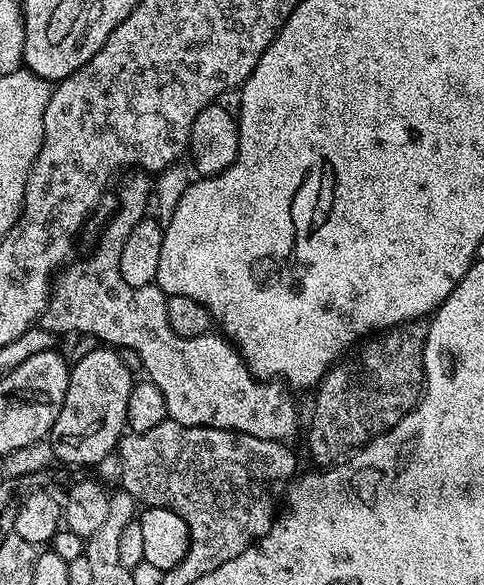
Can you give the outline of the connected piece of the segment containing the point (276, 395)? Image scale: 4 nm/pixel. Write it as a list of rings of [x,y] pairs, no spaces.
[[[129,171],[120,178],[120,185],[117,214],[106,223],[97,241],[97,250],[90,257],[74,260],[60,270],[41,316],[40,328],[54,335],[90,333],[106,346],[130,349],[141,360],[144,376],[163,391],[170,421],[187,427],[250,433],[255,439],[292,442],[297,433],[297,405],[293,402],[294,394],[280,380],[254,377],[236,345],[216,332],[210,331],[195,339],[175,335],[171,323],[167,323],[167,295],[163,290],[155,283],[131,287],[123,279],[119,259],[127,235],[135,231],[140,221],[146,220],[148,213],[145,212],[151,209],[154,196],[154,182],[144,171]]]

